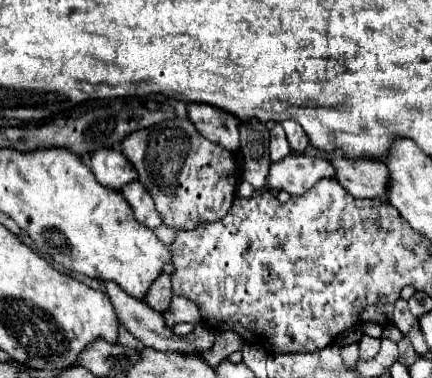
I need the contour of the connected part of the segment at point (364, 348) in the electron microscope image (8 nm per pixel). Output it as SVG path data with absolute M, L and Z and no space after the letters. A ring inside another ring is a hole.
M362 336L360 338L360 358L368 360L368 354L378 354L380 350L380 338L370 338L370 336Z

